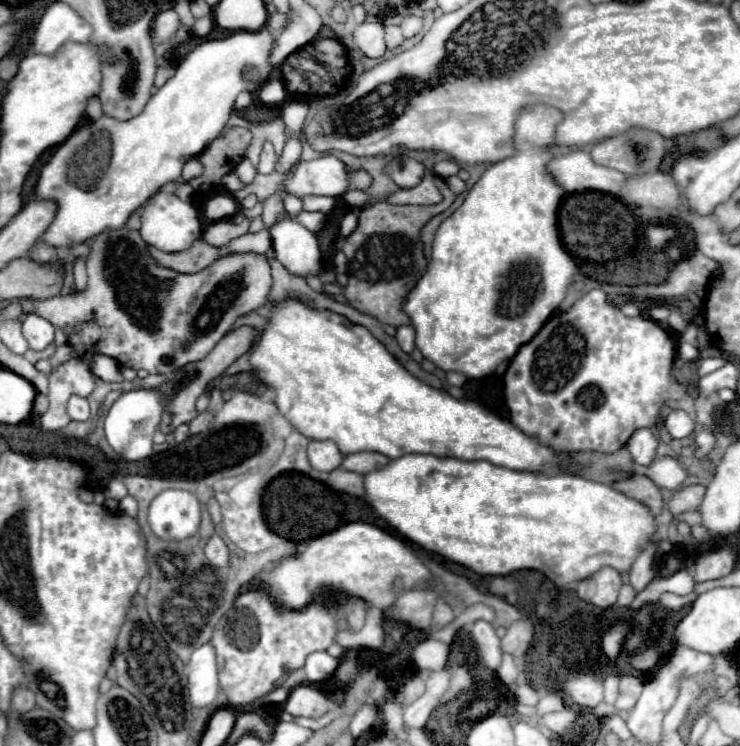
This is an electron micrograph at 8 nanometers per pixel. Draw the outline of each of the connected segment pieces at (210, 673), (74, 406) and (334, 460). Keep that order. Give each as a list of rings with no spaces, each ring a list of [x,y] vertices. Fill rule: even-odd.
[[[205,643],[193,651],[191,659],[185,665],[185,673],[189,681],[191,703],[195,707],[211,705],[219,693],[215,649],[211,643]]]
[[[73,395],[69,399],[69,405],[67,405],[67,413],[73,421],[87,421],[89,419],[89,403],[85,397],[79,397],[79,395]]]
[[[309,441],[307,447],[307,455],[309,455],[309,463],[313,469],[317,471],[333,471],[343,463],[343,455],[337,449],[337,445],[333,441]]]

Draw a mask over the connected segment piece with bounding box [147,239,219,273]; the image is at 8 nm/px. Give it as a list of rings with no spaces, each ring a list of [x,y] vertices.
[[[197,239],[189,249],[177,253],[163,253],[155,247],[147,247],[147,251],[157,261],[159,267],[167,267],[179,273],[197,273],[215,259],[219,259],[217,249],[209,245],[205,239]]]

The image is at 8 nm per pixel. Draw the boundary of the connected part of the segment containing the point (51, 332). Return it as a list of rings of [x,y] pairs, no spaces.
[[[37,313],[25,315],[21,331],[33,351],[43,351],[47,345],[53,343],[55,337],[55,327],[47,319],[39,317]]]

